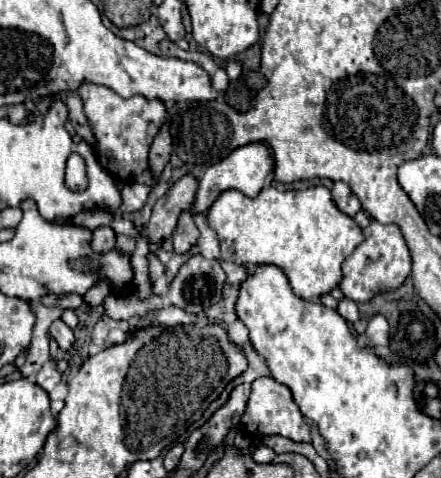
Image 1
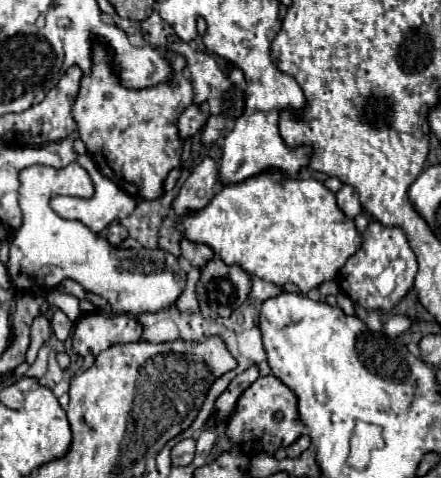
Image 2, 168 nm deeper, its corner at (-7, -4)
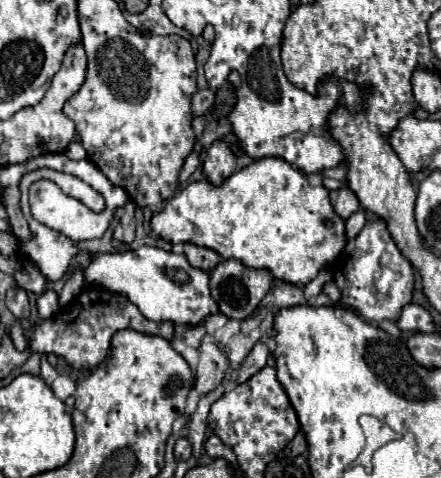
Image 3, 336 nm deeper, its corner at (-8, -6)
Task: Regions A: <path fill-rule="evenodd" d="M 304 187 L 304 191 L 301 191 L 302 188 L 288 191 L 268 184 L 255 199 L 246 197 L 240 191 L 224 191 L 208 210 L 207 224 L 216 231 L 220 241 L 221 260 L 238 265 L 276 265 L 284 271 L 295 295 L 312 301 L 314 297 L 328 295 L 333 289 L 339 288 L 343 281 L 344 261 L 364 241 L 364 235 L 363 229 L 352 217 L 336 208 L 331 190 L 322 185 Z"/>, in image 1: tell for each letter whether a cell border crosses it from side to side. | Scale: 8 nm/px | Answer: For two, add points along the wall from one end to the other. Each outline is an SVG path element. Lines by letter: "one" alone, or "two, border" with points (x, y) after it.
A: one

